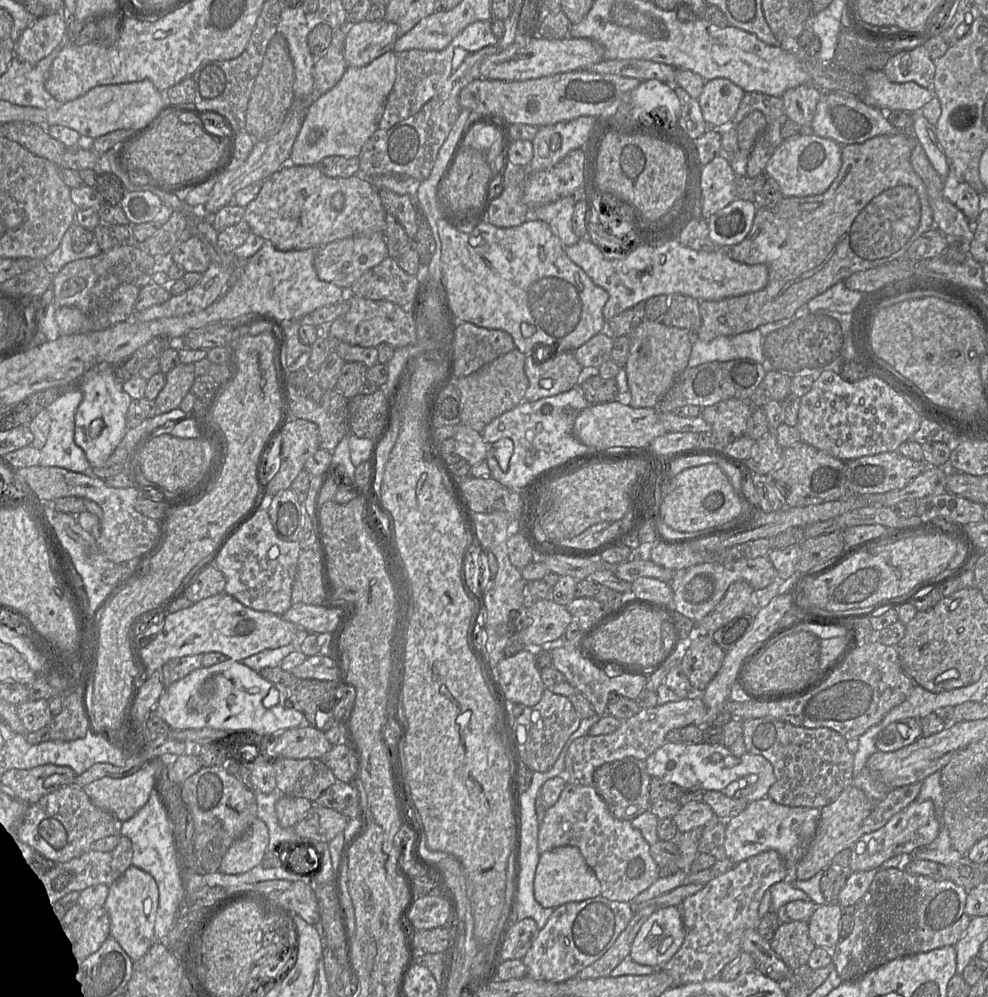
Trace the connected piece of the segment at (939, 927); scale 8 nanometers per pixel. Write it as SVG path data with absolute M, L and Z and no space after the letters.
M904 868L879 869L867 892L854 905L855 923L851 934L848 937L841 939L834 949L834 956L832 963L838 975L840 976L841 980L842 981L856 980L864 976L868 972L878 968L879 966L897 958L924 953L945 946L954 946L964 935L971 921L971 917L966 913L965 910L967 896L968 896L968 890L966 890L962 886L955 884L951 880L934 880L927 876L911 874L907 872Z

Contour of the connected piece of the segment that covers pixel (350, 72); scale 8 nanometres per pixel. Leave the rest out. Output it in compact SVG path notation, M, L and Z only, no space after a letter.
M390 50L366 66L347 67L340 81L308 108L289 163L296 166L317 165L329 156L358 157L382 118L396 80L396 58L397 53Z

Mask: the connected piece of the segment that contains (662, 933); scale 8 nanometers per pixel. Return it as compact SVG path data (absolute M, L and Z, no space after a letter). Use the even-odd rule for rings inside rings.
M659 907L640 928L630 955L639 964L662 969L680 949L684 939L679 907Z

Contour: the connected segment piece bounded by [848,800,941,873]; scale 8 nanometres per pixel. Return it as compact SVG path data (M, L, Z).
M930 800L913 801L893 815L880 829L862 835L851 847L850 872L879 869L880 866L898 855L911 855L915 850L931 844L939 835L940 819Z

